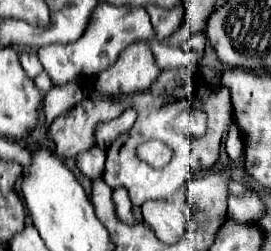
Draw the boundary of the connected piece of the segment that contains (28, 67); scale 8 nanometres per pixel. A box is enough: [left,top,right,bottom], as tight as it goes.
[20,52,42,78]

